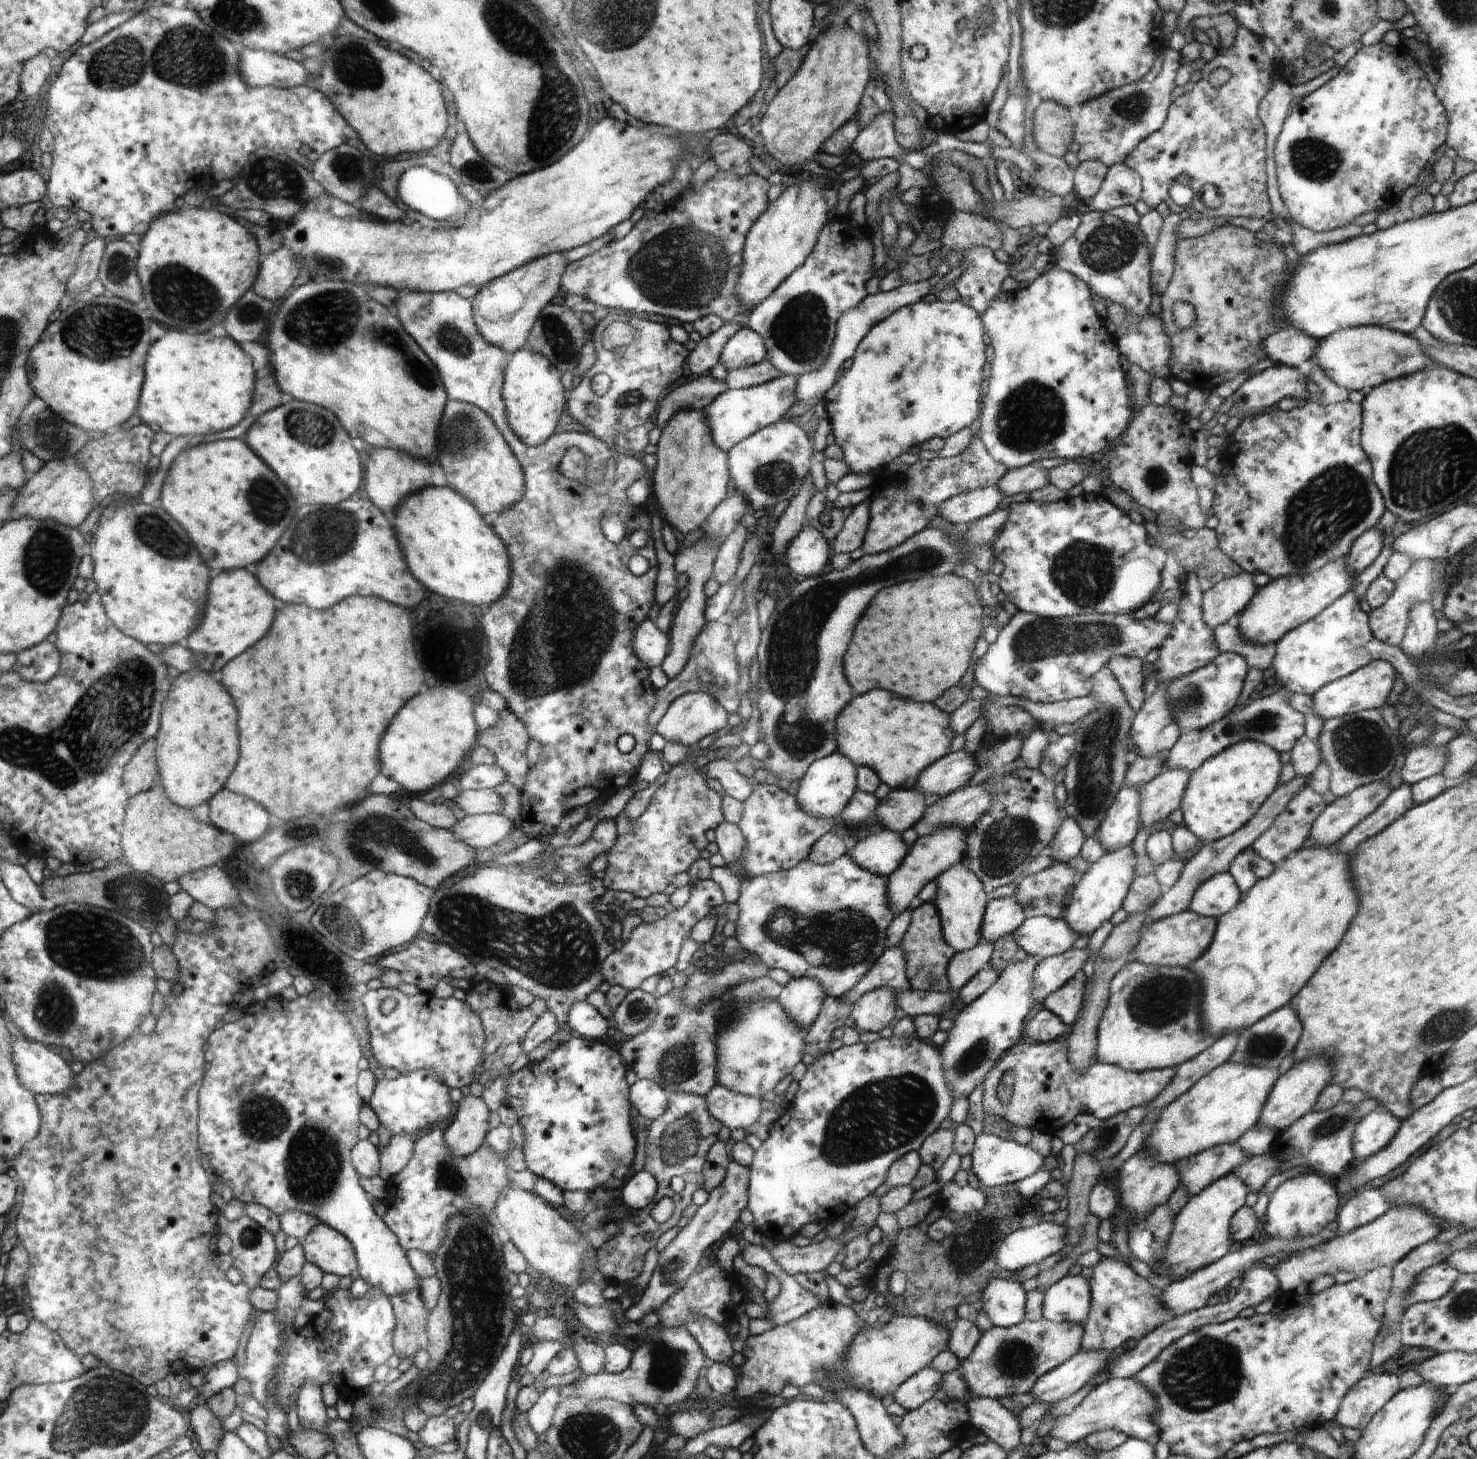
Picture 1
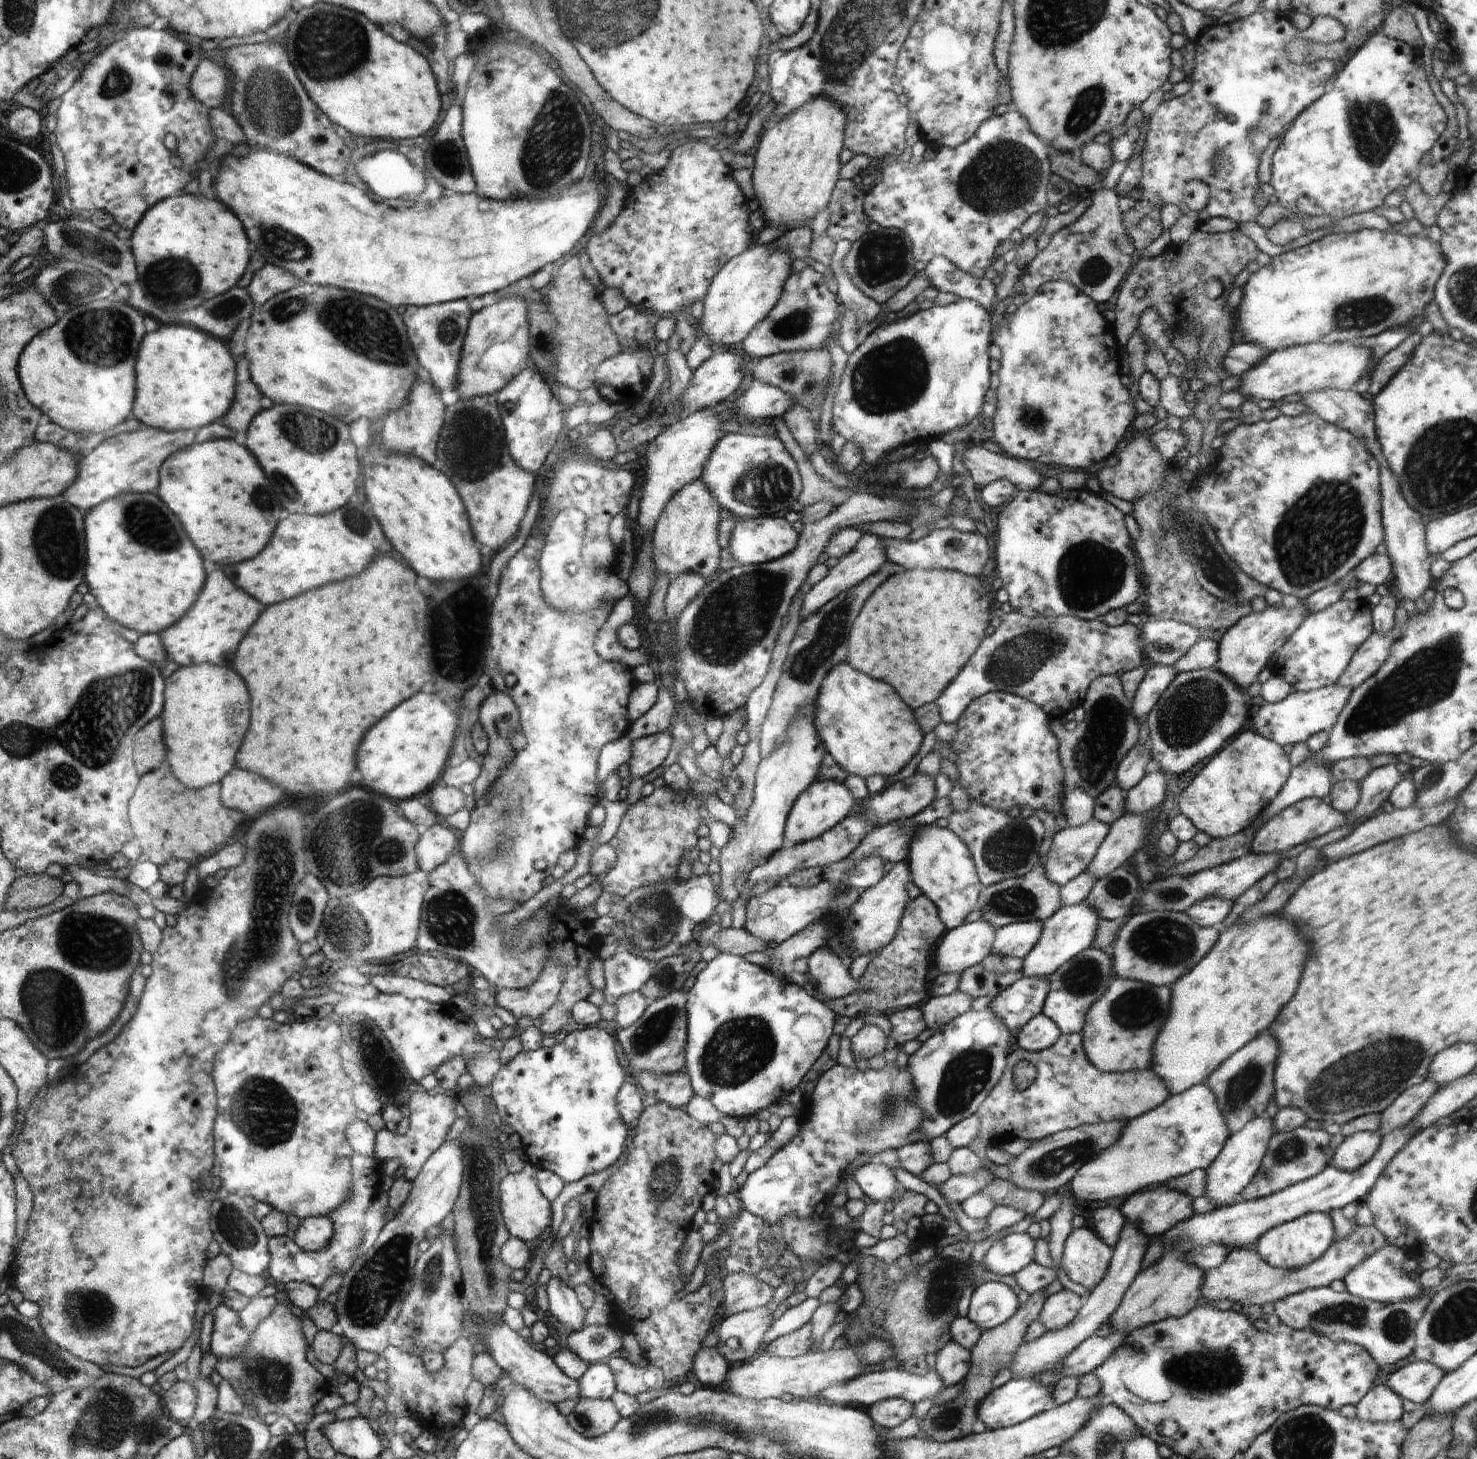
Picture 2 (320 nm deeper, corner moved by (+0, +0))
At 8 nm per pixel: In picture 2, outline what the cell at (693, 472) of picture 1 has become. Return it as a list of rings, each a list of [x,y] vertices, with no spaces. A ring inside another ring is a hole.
[[[694,480],[673,493],[653,529],[654,564],[658,573],[671,579],[682,574],[700,574],[705,580],[716,576],[720,564],[720,546],[716,540],[718,524],[718,502],[702,480]]]

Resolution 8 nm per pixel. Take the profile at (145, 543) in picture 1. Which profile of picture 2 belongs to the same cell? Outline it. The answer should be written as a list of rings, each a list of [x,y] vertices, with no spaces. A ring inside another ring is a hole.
[[[120,493],[115,497],[109,498],[107,501],[102,501],[96,505],[92,512],[88,512],[87,516],[87,540],[88,540],[88,570],[86,584],[91,594],[96,597],[98,604],[103,608],[108,618],[112,621],[118,622],[126,628],[138,630],[138,634],[161,634],[168,626],[172,626],[176,620],[180,620],[188,608],[194,604],[194,600],[198,598],[198,592],[204,586],[204,570],[202,570],[202,558],[198,554],[198,550],[194,548],[194,544],[190,542],[188,534],[184,532],[180,520],[170,512],[166,503],[161,499],[157,493]]]

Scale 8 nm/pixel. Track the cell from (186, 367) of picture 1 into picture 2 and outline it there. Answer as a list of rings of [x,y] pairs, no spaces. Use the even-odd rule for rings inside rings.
[[[174,324],[146,334],[136,360],[134,418],[167,431],[198,430],[222,418],[236,396],[236,362],[226,344],[202,330]]]

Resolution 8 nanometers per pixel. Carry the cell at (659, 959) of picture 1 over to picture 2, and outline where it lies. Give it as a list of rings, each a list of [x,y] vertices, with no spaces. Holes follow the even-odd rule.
[[[620,949],[616,956],[603,960],[606,979],[605,1003],[615,1004],[624,994],[640,991],[652,976],[654,963],[646,958],[632,956]]]

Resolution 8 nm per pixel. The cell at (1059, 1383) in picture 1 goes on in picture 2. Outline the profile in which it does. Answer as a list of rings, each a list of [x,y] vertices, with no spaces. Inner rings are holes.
[[[1013,1377],[1007,1384],[996,1388],[986,1396],[986,1399],[982,1400],[978,1406],[978,1419],[982,1420],[987,1429],[1010,1427],[1033,1418],[1052,1405],[1052,1394],[1050,1394],[1048,1386],[1040,1384],[1036,1378]]]

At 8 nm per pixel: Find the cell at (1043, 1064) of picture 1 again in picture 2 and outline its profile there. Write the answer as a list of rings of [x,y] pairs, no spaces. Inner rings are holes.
[[[1081,1033],[1061,1034],[1058,1041],[1046,1050],[1010,1052],[1000,1082],[978,1108],[979,1137],[998,1146],[1014,1139],[1042,1140],[1082,1124],[1131,1121],[1160,1106],[1170,1094],[1168,1086],[1152,1067],[1138,1072],[1100,1071],[1088,1060]],[[1020,1060],[1027,1060],[1036,1067],[1034,1082],[1022,1092],[1016,1090],[1012,1080],[1013,1069]]]

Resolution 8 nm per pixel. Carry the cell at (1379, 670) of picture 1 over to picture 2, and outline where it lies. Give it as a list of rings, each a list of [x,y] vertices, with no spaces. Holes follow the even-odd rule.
[[[1332,685],[1317,690],[1296,692],[1278,703],[1268,703],[1260,708],[1258,716],[1254,718],[1255,732],[1264,735],[1267,740],[1278,745],[1306,743],[1318,732],[1330,733],[1342,708],[1348,703],[1352,688],[1348,686]]]

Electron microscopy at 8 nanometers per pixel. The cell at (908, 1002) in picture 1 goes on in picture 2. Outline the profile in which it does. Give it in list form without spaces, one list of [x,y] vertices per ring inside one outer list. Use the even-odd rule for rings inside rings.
[[[826,945],[808,957],[808,976],[814,978],[816,990],[829,1001],[854,994],[860,988],[860,980],[852,978],[840,958]]]

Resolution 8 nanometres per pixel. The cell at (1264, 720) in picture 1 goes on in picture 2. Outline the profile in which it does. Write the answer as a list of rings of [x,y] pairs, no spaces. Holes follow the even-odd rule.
[[[1157,767],[1149,769],[1146,776],[1125,794],[1124,811],[1131,814],[1147,814],[1162,803],[1168,784],[1165,775]]]

